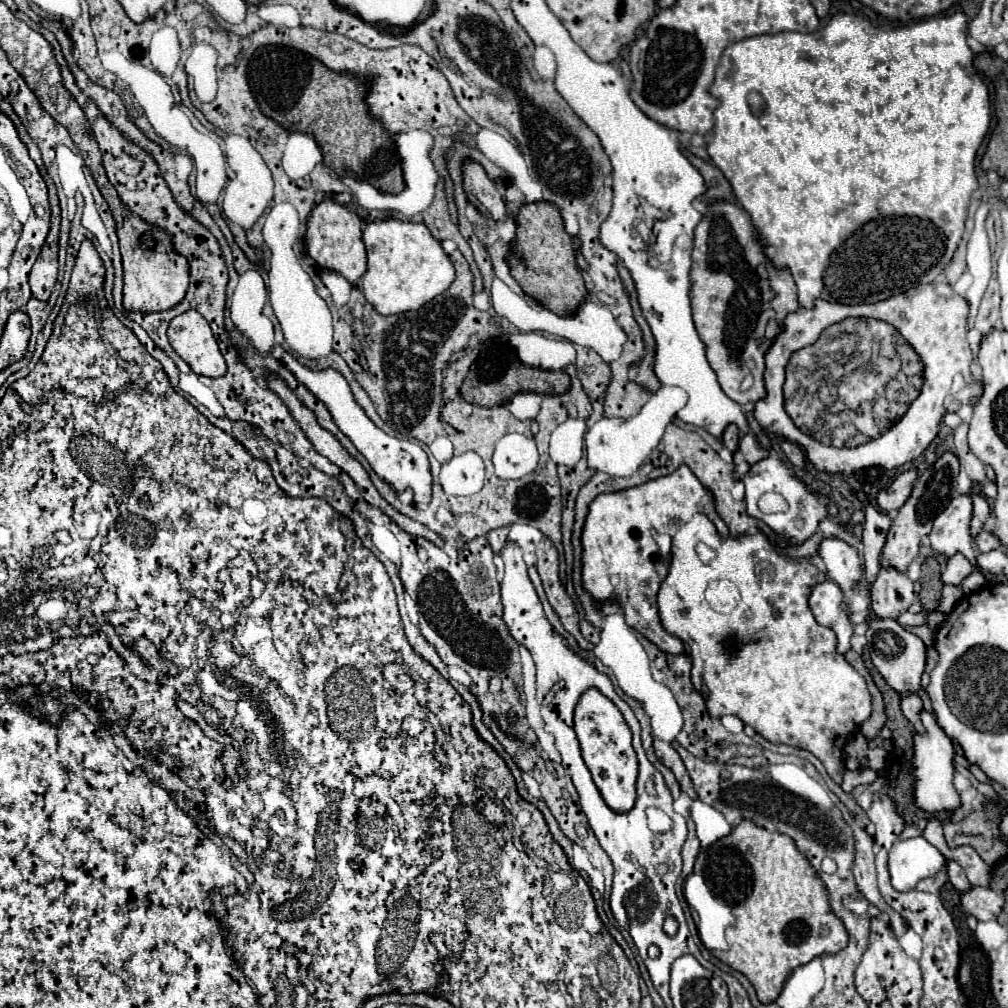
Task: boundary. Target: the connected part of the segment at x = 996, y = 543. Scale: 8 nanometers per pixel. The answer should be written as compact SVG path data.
M982 530L978 534L978 548L980 548L980 552L990 552L990 550L996 550L1000 546L1002 546L1000 540L990 530Z

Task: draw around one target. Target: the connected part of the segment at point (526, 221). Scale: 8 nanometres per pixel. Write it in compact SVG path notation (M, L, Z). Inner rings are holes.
M548 202L524 204L520 208L516 242L512 252L508 252L508 264L522 290L558 316L574 314L588 294L576 264L572 236L564 230L560 210Z

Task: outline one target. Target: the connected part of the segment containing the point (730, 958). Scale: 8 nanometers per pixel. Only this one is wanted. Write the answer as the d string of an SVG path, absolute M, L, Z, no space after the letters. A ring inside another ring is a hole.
M742 820L728 836L700 850L694 862L694 874L700 874L706 880L714 898L726 904L736 918L736 924L726 928L726 940L730 948L726 952L712 950L712 954L730 968L744 974L756 988L758 1000L762 1004L770 1004L780 996L784 980L794 968L808 964L816 956L836 954L848 946L848 932L844 922L830 910L824 882L808 858L796 848L794 840L786 834L768 832L766 828L756 826L752 820ZM822 928L828 930L826 936L820 934Z

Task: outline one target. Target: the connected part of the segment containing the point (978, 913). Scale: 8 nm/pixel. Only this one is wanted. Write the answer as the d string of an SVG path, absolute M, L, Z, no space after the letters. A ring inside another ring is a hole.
M972 888L962 894L962 910L978 920L992 920L1002 912L1004 896L990 888Z

